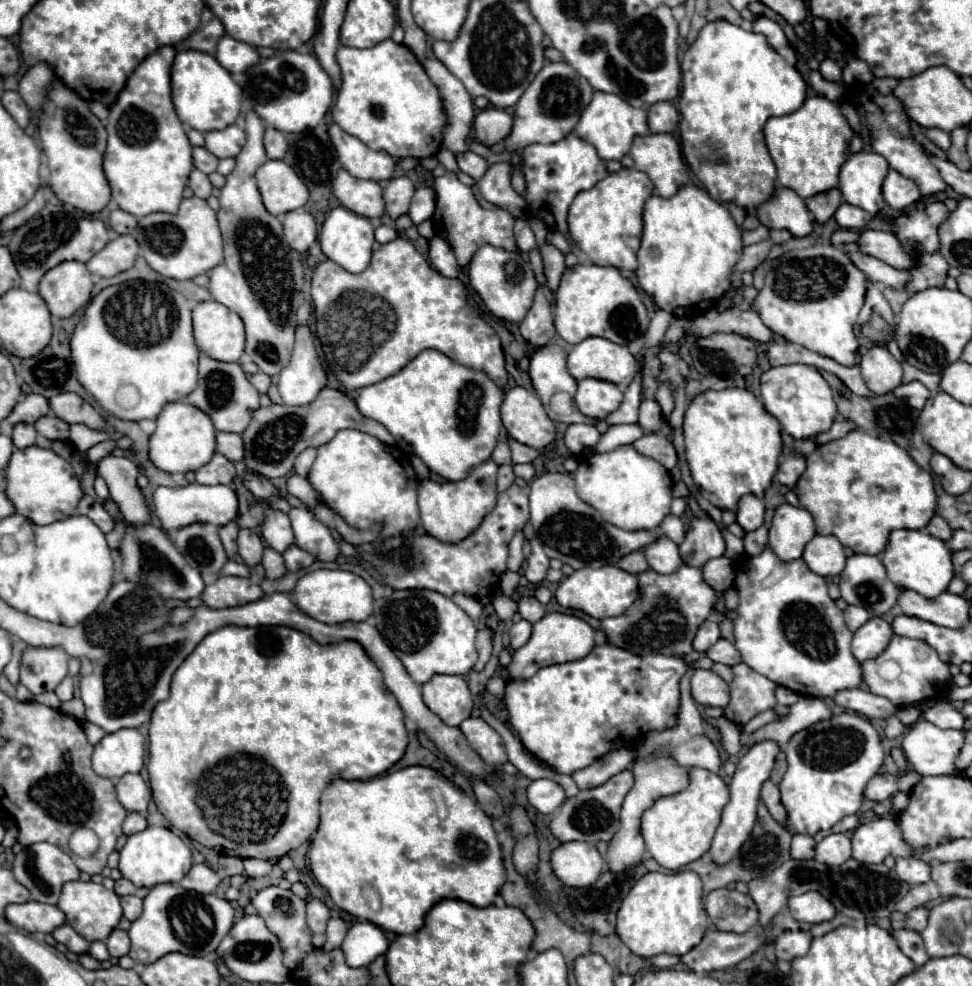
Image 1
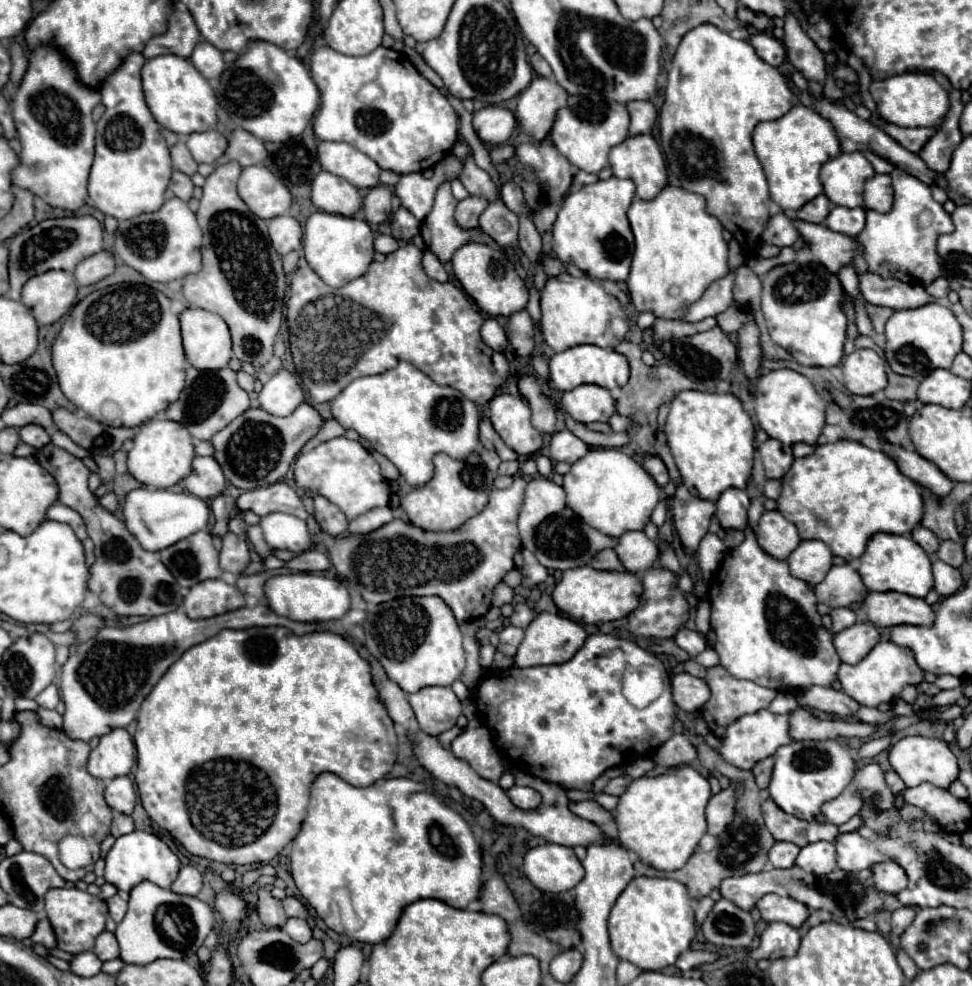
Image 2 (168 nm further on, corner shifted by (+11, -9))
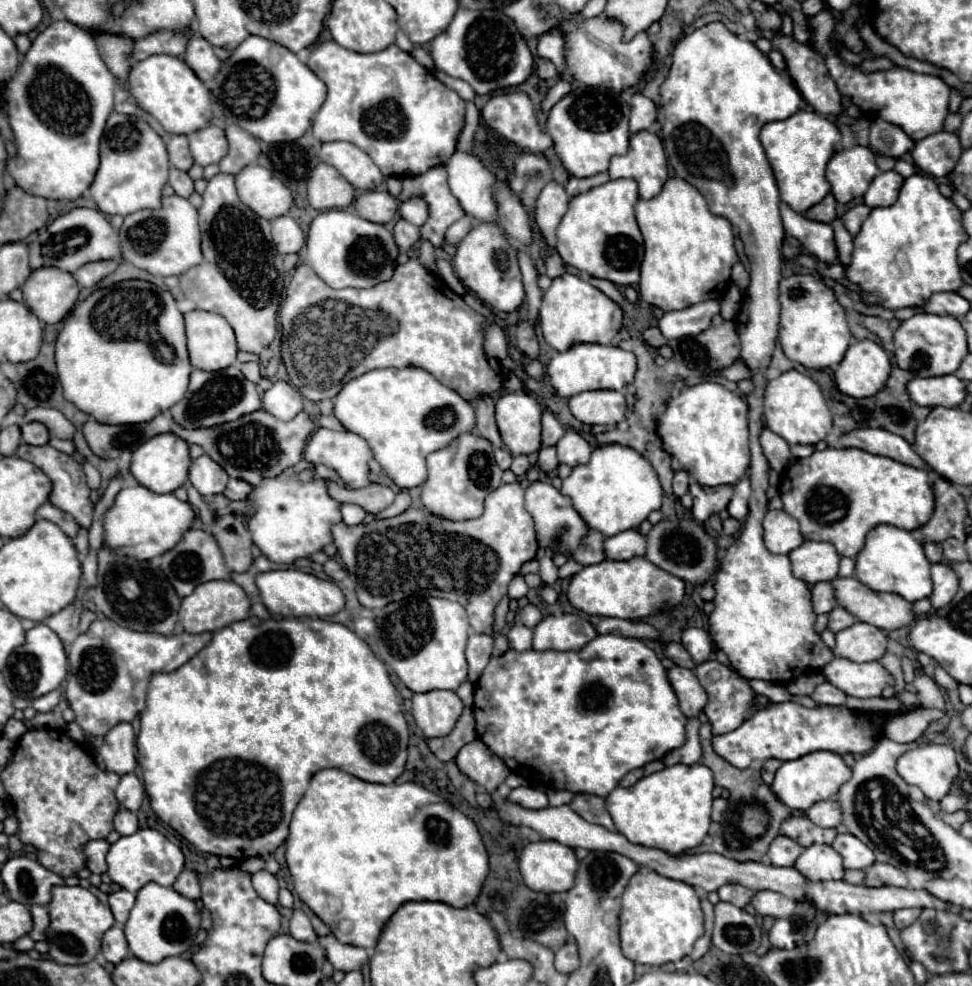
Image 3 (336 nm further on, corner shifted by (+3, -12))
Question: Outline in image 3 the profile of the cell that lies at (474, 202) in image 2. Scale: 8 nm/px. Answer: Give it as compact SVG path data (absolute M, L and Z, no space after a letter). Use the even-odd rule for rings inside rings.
M462 217L460 221L456 221L456 223L452 223L450 227L448 227L448 231L446 231L446 237L444 237L444 241L446 241L446 245L458 245L462 239L464 239L464 233L468 233L468 229L472 229L472 225L474 225L474 219L472 217Z

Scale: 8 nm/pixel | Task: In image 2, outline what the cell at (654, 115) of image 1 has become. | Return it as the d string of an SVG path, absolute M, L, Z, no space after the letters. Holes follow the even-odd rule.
M630 102L628 112L630 112L630 118L632 118L630 136L650 134L652 132L654 122L658 118L658 112L656 112L652 102Z

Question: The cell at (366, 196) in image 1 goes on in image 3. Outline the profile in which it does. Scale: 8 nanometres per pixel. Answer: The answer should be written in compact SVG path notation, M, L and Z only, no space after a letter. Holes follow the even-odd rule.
M326 163L310 173L308 179L308 203L314 209L344 209L354 201L354 187Z

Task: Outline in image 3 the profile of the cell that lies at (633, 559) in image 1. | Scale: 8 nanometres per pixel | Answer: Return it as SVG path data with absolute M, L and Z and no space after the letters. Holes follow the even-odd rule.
M588 529L588 533L582 537L578 549L572 553L572 559L578 561L580 565L594 565L604 561L604 535Z

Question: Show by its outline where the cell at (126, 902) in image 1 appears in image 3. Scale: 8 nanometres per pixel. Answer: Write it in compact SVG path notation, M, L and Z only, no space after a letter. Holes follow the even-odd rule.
M120 889L120 891L114 891L108 895L108 903L110 903L110 909L114 913L114 919L118 925L124 925L126 919L128 919L128 913L134 905L134 899L136 895L126 891L126 889Z

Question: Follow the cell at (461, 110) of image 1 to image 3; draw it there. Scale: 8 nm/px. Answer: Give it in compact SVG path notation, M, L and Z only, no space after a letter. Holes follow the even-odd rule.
M438 165L438 167L432 167L428 169L426 173L422 175L414 175L414 177L404 177L402 179L402 191L398 195L398 201L408 201L410 197L420 197L422 201L428 203L428 219L426 223L420 227L420 237L422 239L428 239L434 247L440 247L444 243L444 233L446 229L458 219L458 217L464 217L464 209L462 205L458 203L458 199L450 193L450 187L448 187L448 173L446 173L446 167L444 165Z

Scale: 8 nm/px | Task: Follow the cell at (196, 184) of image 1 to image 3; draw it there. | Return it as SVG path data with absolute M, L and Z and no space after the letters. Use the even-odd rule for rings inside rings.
M170 167L168 183L180 197L190 197L190 193L194 191L194 181L188 177L186 171L180 171L176 167Z

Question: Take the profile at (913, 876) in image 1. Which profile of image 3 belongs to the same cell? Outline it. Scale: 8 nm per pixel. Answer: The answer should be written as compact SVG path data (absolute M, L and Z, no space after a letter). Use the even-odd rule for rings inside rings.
M874 863L868 869L864 869L864 885L868 887L882 887L882 885L894 885L894 887L908 887L908 879L904 877L904 871L888 865L888 863Z

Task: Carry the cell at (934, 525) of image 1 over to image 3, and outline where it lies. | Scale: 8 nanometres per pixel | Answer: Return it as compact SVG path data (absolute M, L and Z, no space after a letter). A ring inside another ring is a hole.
M924 543L924 551L930 563L940 563L942 561L942 549L938 543Z

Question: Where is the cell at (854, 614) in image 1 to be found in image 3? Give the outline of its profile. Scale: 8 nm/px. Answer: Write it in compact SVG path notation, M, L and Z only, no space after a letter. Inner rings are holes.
M834 607L830 613L828 613L828 629L832 633L838 633L842 629L846 629L848 625L854 625L858 619L852 617L846 609L840 609L840 607Z

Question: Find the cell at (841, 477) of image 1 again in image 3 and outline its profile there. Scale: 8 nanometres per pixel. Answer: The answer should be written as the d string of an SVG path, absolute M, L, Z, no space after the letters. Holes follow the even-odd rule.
M824 449L806 459L796 459L780 477L784 511L800 523L808 541L828 541L842 557L856 557L864 547L868 529L880 523L906 531L924 525L934 511L934 493L924 469L900 465L888 457L876 457L862 449Z

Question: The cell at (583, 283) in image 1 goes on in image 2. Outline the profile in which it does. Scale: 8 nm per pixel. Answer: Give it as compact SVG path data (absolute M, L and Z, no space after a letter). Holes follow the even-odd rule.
M568 274L548 278L542 298L542 336L554 352L568 350L578 344L596 344L600 348L616 348L630 330L626 312L622 310L618 298L608 294L596 280L588 276L572 278Z

